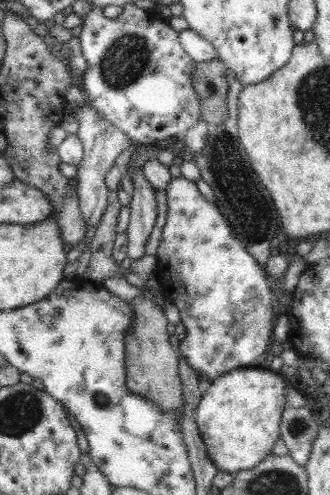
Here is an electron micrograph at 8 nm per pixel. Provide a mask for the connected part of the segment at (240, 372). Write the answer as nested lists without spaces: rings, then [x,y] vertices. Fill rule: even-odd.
[[[258,366],[235,368],[225,376],[216,377],[205,389],[195,411],[195,421],[199,433],[207,448],[208,456],[219,470],[234,473],[239,470],[252,469],[269,454],[275,442],[280,438],[279,422],[283,410],[287,407],[287,388],[290,379],[283,379],[280,372]]]

